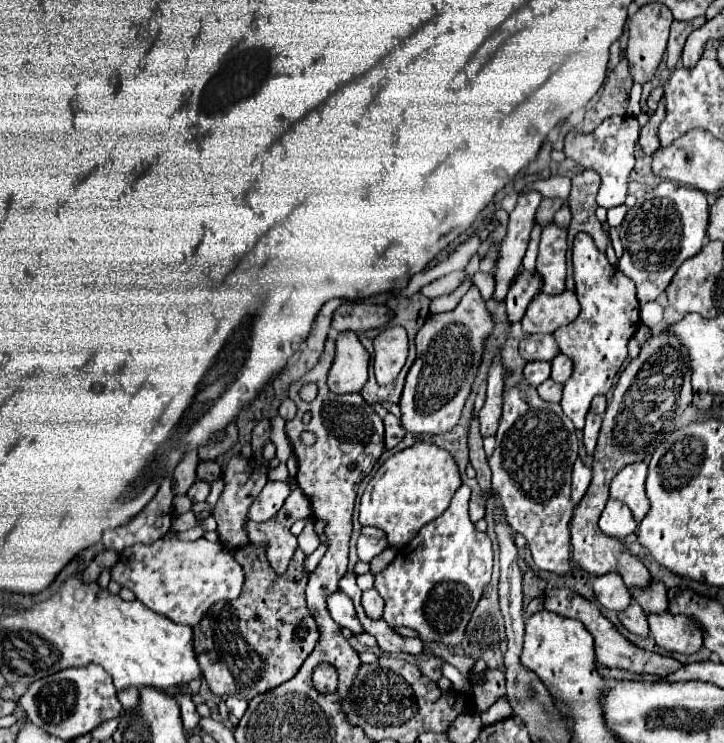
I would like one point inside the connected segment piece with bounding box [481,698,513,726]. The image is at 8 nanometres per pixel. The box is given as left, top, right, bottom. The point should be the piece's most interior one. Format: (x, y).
(501, 709)

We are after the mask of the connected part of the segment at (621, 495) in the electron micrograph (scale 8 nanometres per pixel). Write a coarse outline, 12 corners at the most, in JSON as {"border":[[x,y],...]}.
{"border":[[647,464],[625,466],[611,482],[611,498],[625,502],[637,522],[649,512]]}

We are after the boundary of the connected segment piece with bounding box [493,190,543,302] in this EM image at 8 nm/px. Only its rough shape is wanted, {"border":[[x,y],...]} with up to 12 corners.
{"border":[[523,194],[509,216],[495,268],[503,302],[521,268],[541,194]]}

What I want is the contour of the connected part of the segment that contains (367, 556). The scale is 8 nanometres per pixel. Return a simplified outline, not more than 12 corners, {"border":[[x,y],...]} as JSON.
{"border":[[359,536],[357,556],[371,562],[387,548],[387,538]]}

